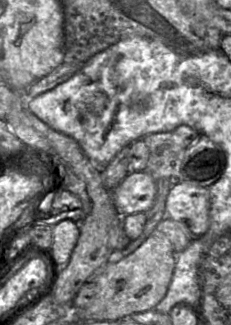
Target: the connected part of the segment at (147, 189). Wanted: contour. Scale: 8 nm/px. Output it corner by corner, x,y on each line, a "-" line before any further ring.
133,171
113,190
112,200
121,215
147,212
154,204
156,181
146,171

